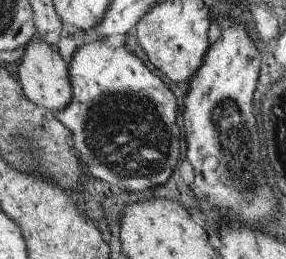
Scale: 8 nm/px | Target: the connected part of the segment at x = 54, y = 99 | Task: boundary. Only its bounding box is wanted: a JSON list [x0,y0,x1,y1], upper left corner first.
[16,38,71,114]

